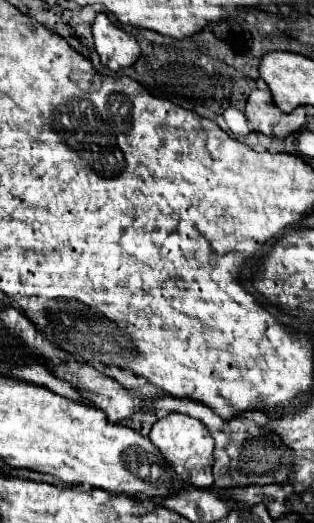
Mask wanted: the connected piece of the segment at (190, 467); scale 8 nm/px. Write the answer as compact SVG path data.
M170 413L168 417L162 417L150 431L150 441L162 449L162 453L168 453L168 461L174 465L176 473L190 481L194 487L212 487L212 463L214 463L214 439L210 437L204 423L198 419L184 415L184 413Z

